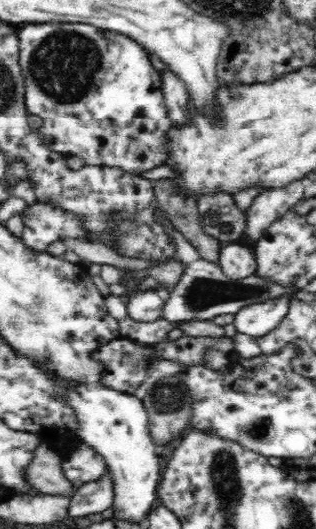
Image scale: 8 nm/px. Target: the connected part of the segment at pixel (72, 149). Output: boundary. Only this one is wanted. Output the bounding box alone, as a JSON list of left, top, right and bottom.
[16,21,171,175]

